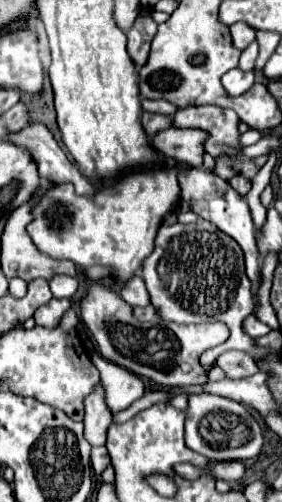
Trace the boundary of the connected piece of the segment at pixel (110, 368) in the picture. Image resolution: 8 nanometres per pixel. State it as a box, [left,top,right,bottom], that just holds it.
[90,351,145,412]

